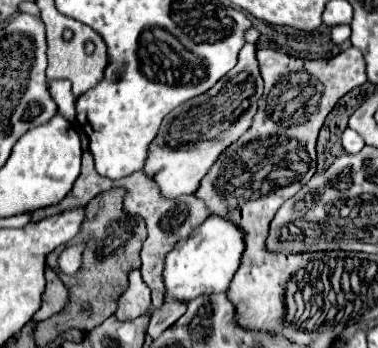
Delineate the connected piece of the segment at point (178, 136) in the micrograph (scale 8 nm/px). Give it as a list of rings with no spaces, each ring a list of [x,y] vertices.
[[[245,44],[233,70],[229,70],[209,92],[195,96],[195,100],[187,100],[163,120],[143,168],[151,178],[155,178],[163,196],[179,198],[183,194],[193,194],[199,188],[199,180],[203,180],[211,164],[219,160],[221,152],[225,152],[229,144],[239,140],[251,128],[263,96],[263,78],[255,52],[255,44]]]

